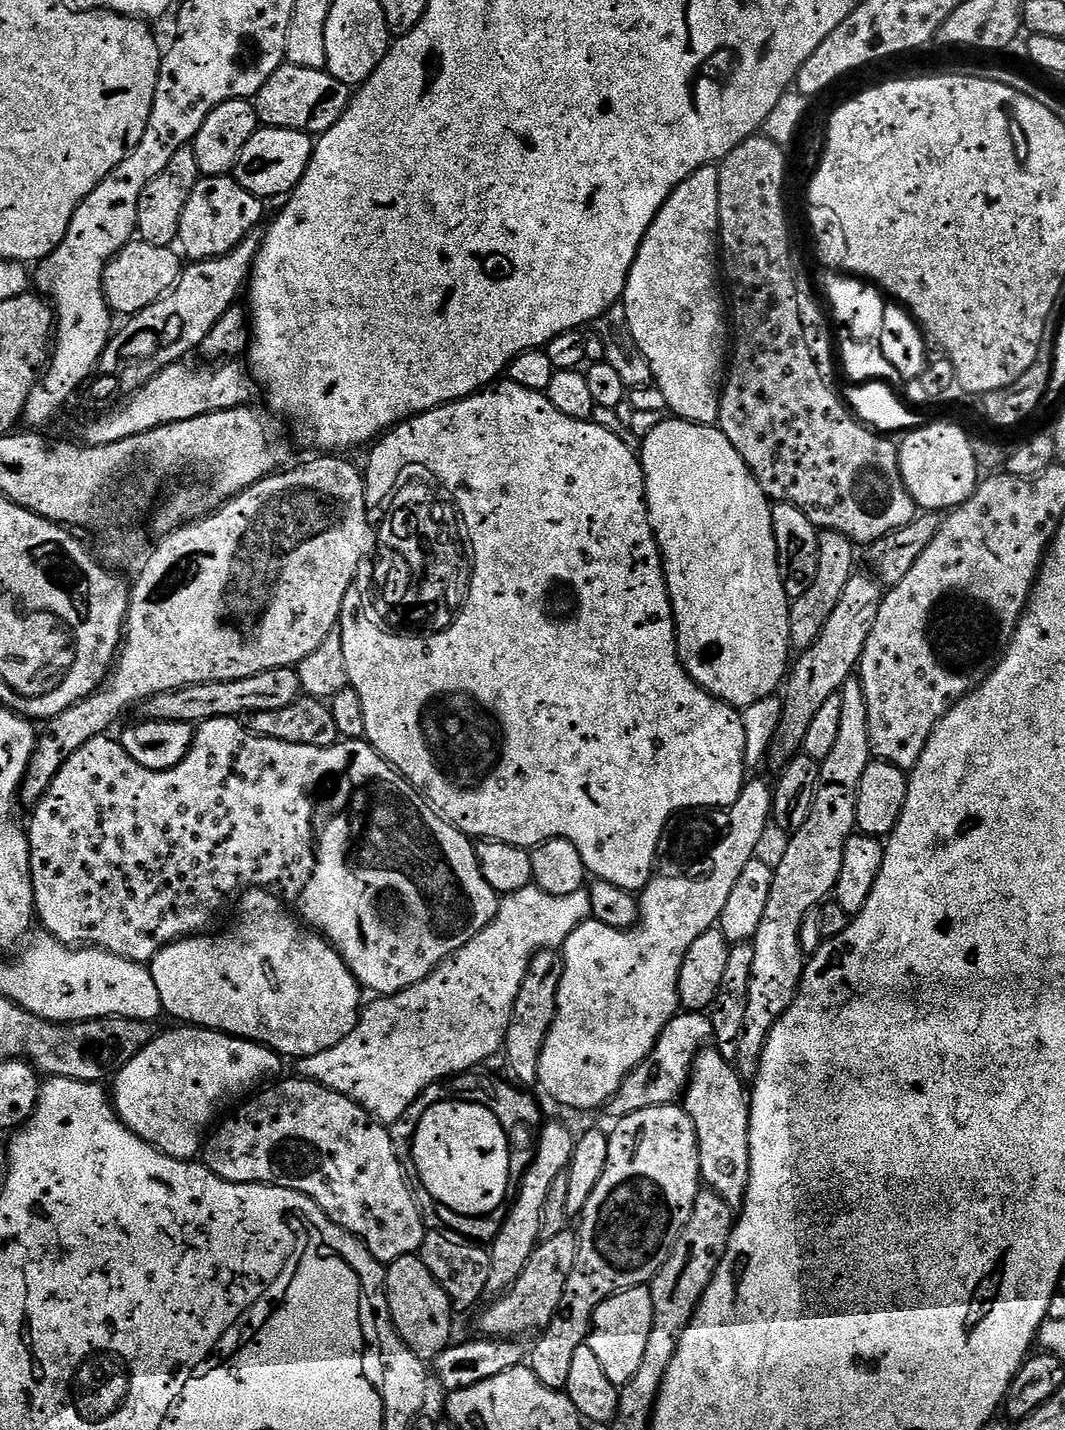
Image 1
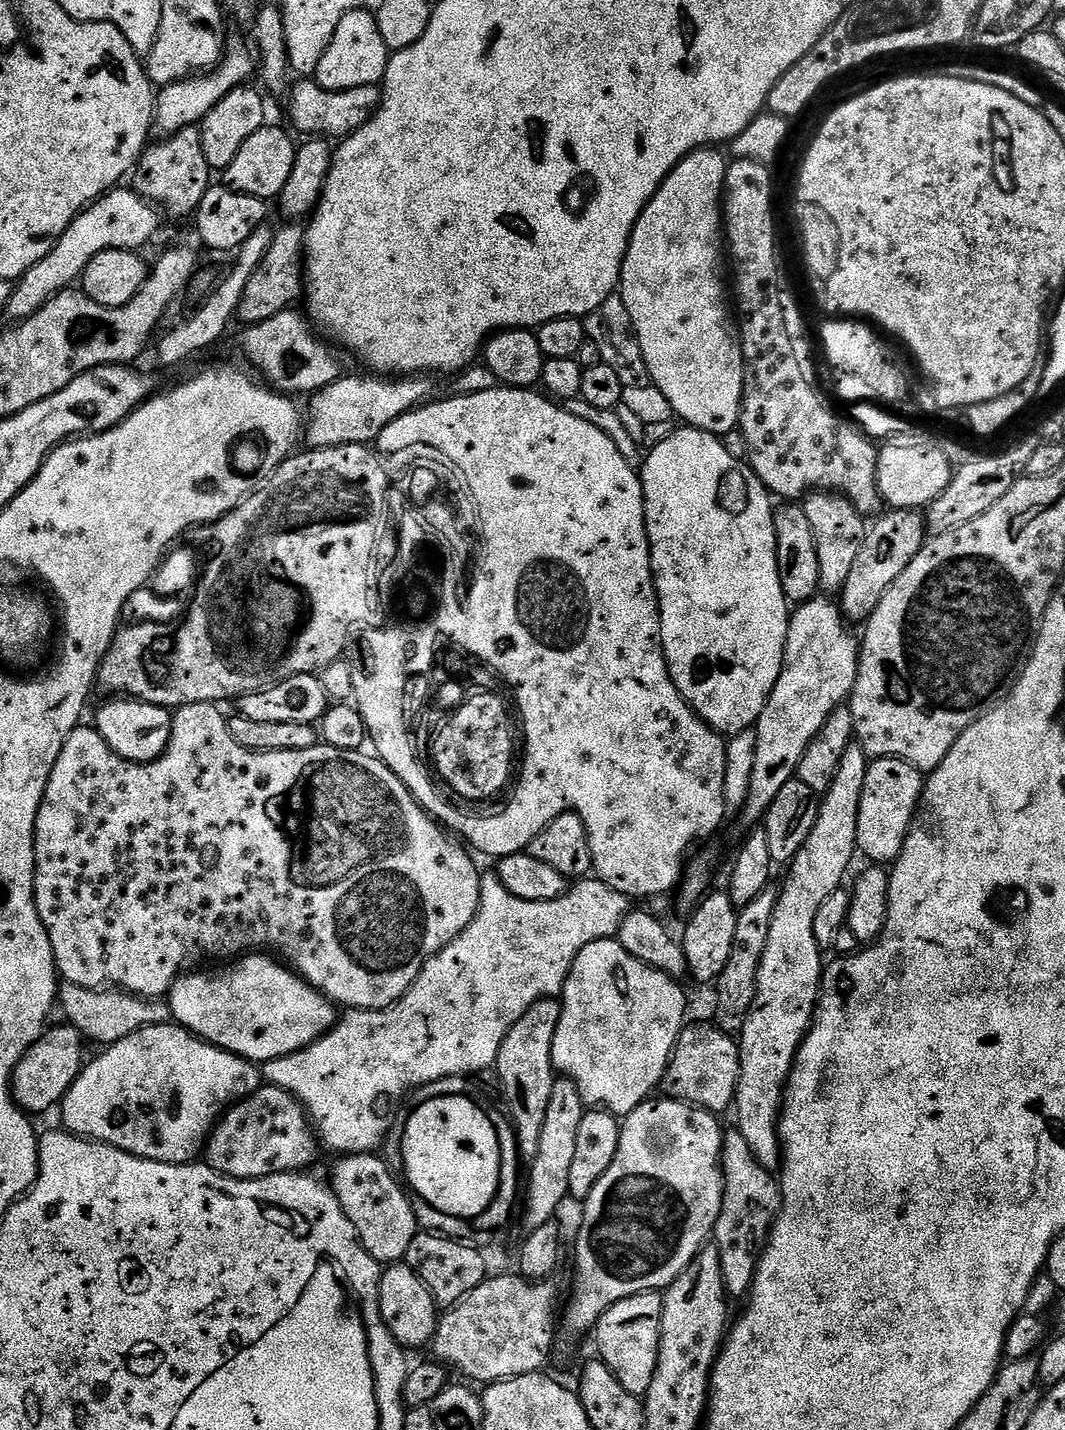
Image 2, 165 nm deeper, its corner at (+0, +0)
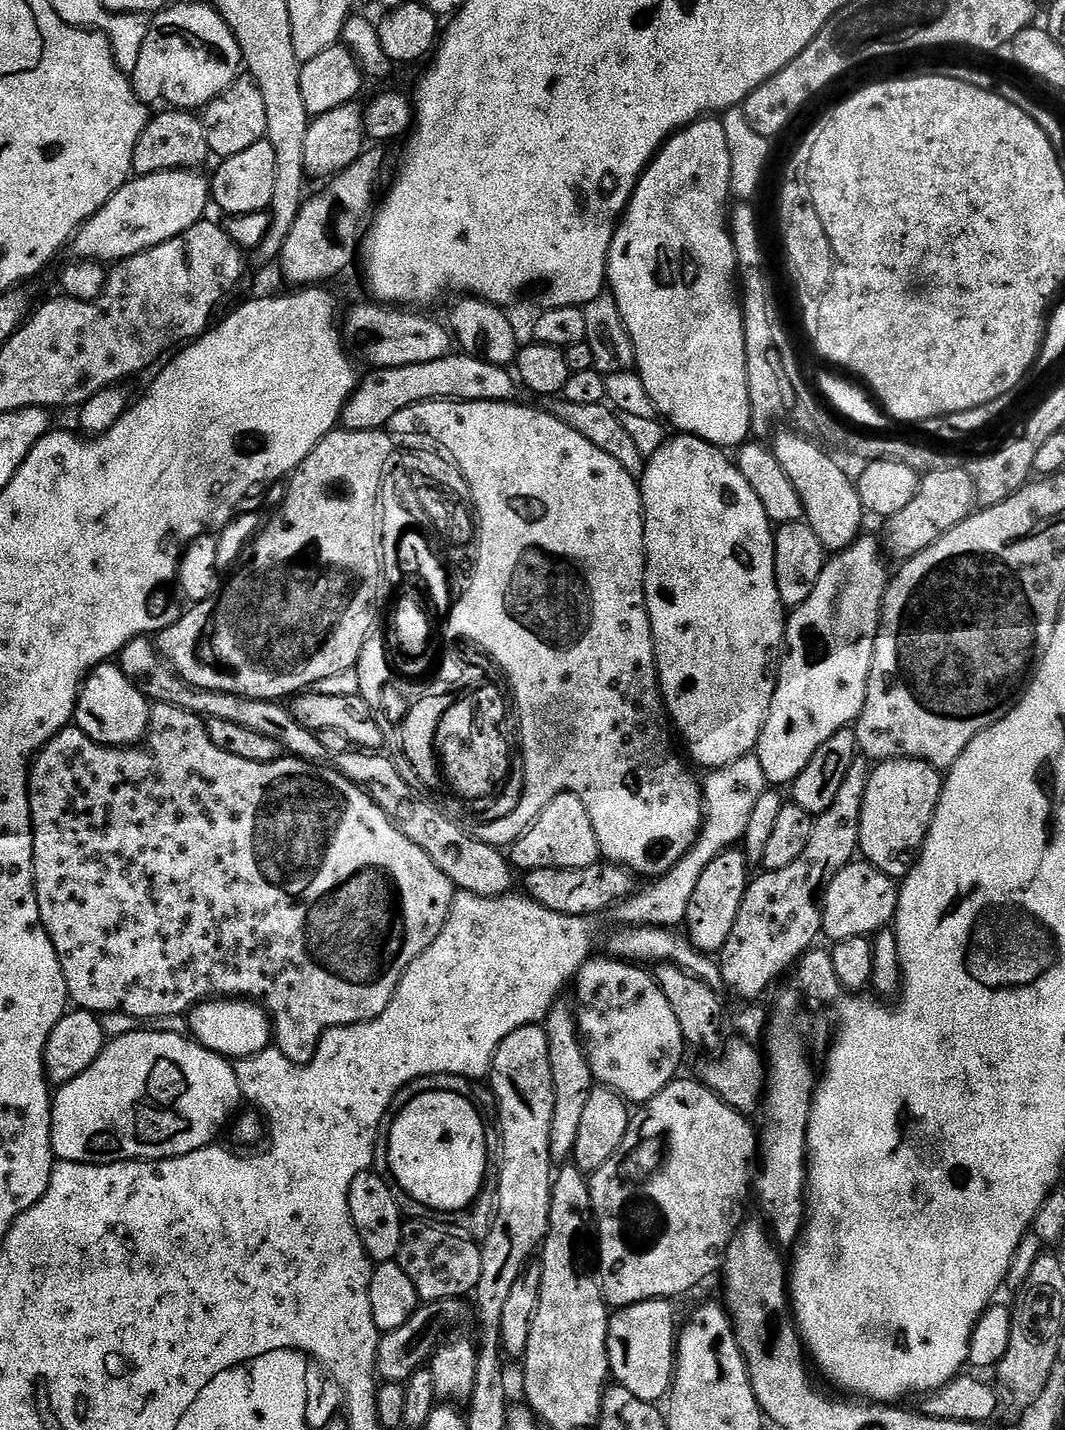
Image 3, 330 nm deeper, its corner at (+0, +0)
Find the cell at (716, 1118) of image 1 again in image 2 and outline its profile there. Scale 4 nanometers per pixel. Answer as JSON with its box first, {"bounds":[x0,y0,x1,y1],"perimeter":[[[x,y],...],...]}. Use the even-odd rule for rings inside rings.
{"bounds":[714,1130,780,1298],"perimeter":[[[738,1130],[724,1133],[720,1169],[724,1171],[724,1197],[716,1222],[714,1246],[722,1262],[725,1293],[729,1297],[744,1298],[756,1277],[756,1263],[760,1261],[773,1219],[780,1211],[780,1188],[777,1177],[766,1171],[758,1158],[754,1158],[750,1145]]]}

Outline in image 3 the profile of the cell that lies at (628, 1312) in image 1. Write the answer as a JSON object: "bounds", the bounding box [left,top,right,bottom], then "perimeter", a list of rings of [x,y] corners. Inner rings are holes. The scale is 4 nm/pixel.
{"bounds":[608,1298,678,1404],"perimeter":[[[668,1298],[643,1300],[613,1311],[608,1322],[608,1370],[611,1379],[619,1387],[630,1390],[630,1394],[642,1398],[642,1402],[656,1404],[663,1401],[672,1390],[672,1377],[676,1366],[676,1341],[678,1339],[678,1320],[676,1324],[676,1312],[672,1309],[672,1304],[673,1301]]]}

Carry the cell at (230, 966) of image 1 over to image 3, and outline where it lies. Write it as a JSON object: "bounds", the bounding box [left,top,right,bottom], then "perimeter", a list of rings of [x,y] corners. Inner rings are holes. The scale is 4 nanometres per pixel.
{"bounds":[187,998,274,1058],"perimeter":[[[243,998],[205,1000],[187,1013],[187,1020],[196,1043],[220,1056],[247,1058],[269,1047],[274,1040],[272,1021],[269,1020],[267,1012],[259,1004]]]}

